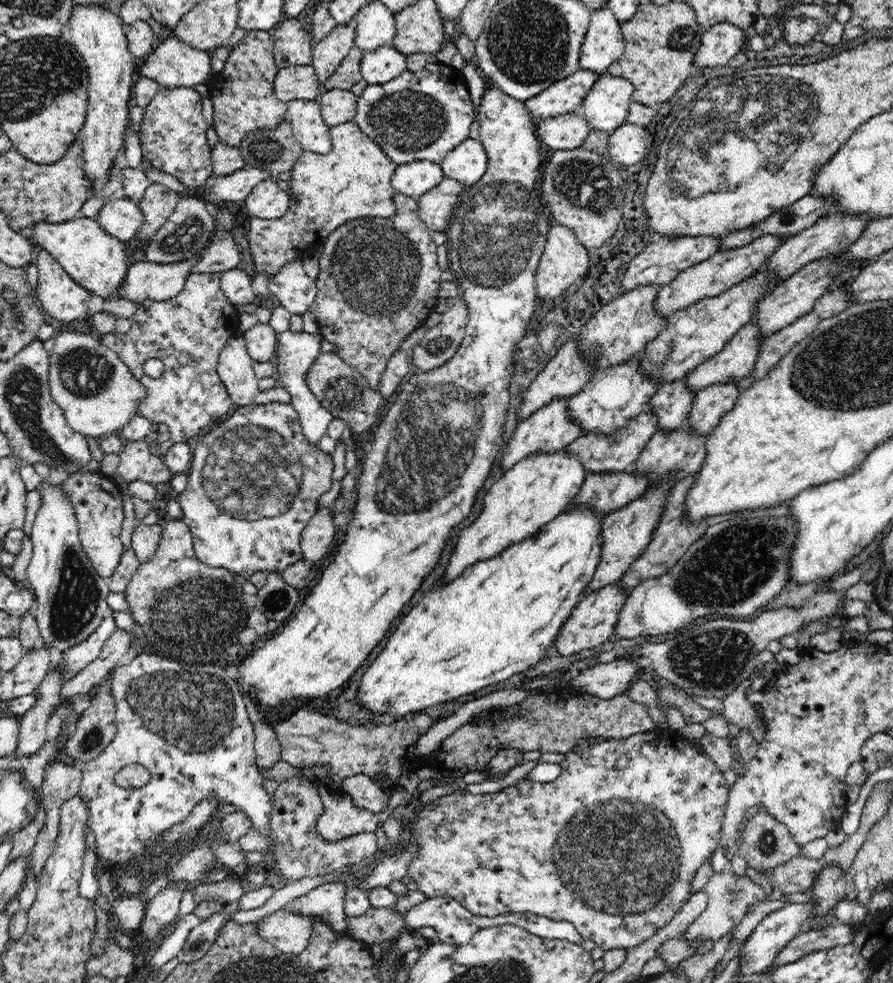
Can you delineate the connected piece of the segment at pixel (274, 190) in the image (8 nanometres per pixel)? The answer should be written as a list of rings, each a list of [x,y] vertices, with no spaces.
[[[272,179],[259,182],[243,203],[252,218],[261,220],[278,220],[286,216],[292,206],[290,195]]]

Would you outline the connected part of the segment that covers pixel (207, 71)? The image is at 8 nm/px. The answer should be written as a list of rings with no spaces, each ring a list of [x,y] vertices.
[[[171,34],[158,41],[155,49],[144,60],[138,62],[138,73],[168,89],[207,84],[214,78],[210,52],[196,50]]]

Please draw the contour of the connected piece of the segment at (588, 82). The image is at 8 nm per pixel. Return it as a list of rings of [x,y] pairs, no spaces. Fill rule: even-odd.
[[[578,70],[526,101],[526,107],[535,119],[554,118],[578,111],[584,98],[590,94],[602,75],[593,71]]]

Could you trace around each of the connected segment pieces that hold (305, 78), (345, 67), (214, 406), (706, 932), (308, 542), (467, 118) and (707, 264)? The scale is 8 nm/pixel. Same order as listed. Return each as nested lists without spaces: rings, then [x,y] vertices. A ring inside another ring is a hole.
[[[313,65],[280,69],[274,82],[277,98],[286,104],[292,100],[319,99],[318,80]]]
[[[354,45],[346,58],[340,63],[338,69],[324,84],[322,88],[325,91],[340,88],[344,91],[351,91],[352,87],[363,80],[362,71],[360,71],[360,61],[362,60],[364,51]]]
[[[192,273],[184,290],[178,296],[168,300],[152,300],[150,298],[139,303],[136,312],[131,316],[131,328],[126,333],[108,333],[103,335],[101,343],[122,359],[144,386],[146,396],[141,400],[137,414],[148,418],[157,426],[166,424],[170,430],[170,442],[163,442],[158,452],[166,454],[176,443],[193,443],[202,428],[210,424],[220,423],[232,415],[239,407],[231,401],[229,392],[224,386],[217,371],[220,352],[232,337],[240,336],[238,322],[240,314],[236,305],[232,305],[224,291],[220,288],[221,273]],[[149,358],[159,358],[165,362],[165,372],[159,378],[148,377],[142,365]]]
[[[730,870],[714,873],[711,880],[703,887],[703,890],[708,895],[707,909],[681,934],[685,946],[689,946],[689,943],[696,936],[705,938],[704,943],[697,951],[711,948],[719,938],[722,938],[724,934],[728,934],[732,928],[739,925],[742,918],[747,915],[748,908],[753,904],[761,903],[764,900],[765,893],[764,889],[751,882],[747,876],[736,877]]]
[[[330,506],[319,508],[301,534],[304,561],[311,564],[322,560],[328,550],[332,548],[334,534],[336,534],[336,524],[333,510]]]
[[[433,58],[417,72],[406,70],[387,84],[368,85],[362,96],[358,97],[358,112],[354,121],[370,139],[378,143],[378,147],[382,147],[388,158],[401,165],[412,160],[440,163],[448,152],[469,139],[471,124],[476,118],[477,110],[461,72]]]
[[[765,234],[743,247],[714,253],[710,258],[679,272],[670,284],[661,286],[654,300],[654,311],[667,320],[673,312],[692,306],[696,301],[720,296],[720,293],[740,284],[756,270],[760,271],[768,256],[783,242],[784,240],[776,235]]]

